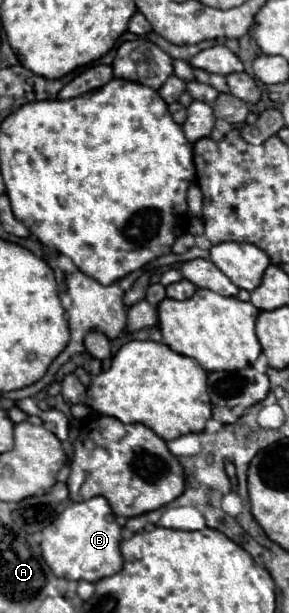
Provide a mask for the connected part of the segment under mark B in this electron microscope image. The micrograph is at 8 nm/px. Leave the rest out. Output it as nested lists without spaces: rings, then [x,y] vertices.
[[[98,495],[82,503],[70,503],[48,527],[42,529],[40,547],[44,561],[56,577],[96,583],[98,579],[118,573],[124,565],[120,553],[120,533],[122,529],[116,523],[116,515],[112,513],[108,501]]]

